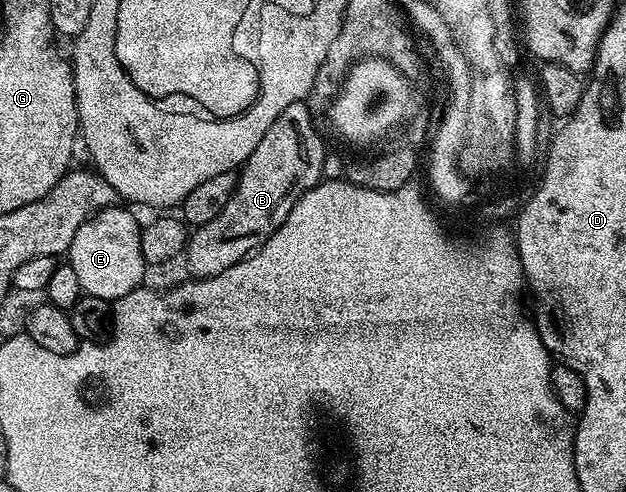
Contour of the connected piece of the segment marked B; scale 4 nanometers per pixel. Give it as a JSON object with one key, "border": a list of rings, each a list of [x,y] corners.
{"border":[[[293,106],[277,121],[273,130],[267,129],[267,135],[263,135],[259,147],[251,151],[251,155],[241,166],[237,186],[231,199],[227,199],[227,207],[223,207],[223,211],[219,211],[219,216],[211,219],[211,223],[196,226],[190,232],[183,254],[183,262],[185,261],[186,267],[193,272],[190,274],[194,278],[214,277],[227,267],[235,267],[235,263],[239,263],[249,254],[257,252],[261,244],[284,223],[287,215],[291,215],[291,207],[295,207],[302,195],[309,189],[314,189],[322,180],[324,157],[325,154],[322,153],[320,142],[309,126],[304,109]]]}

